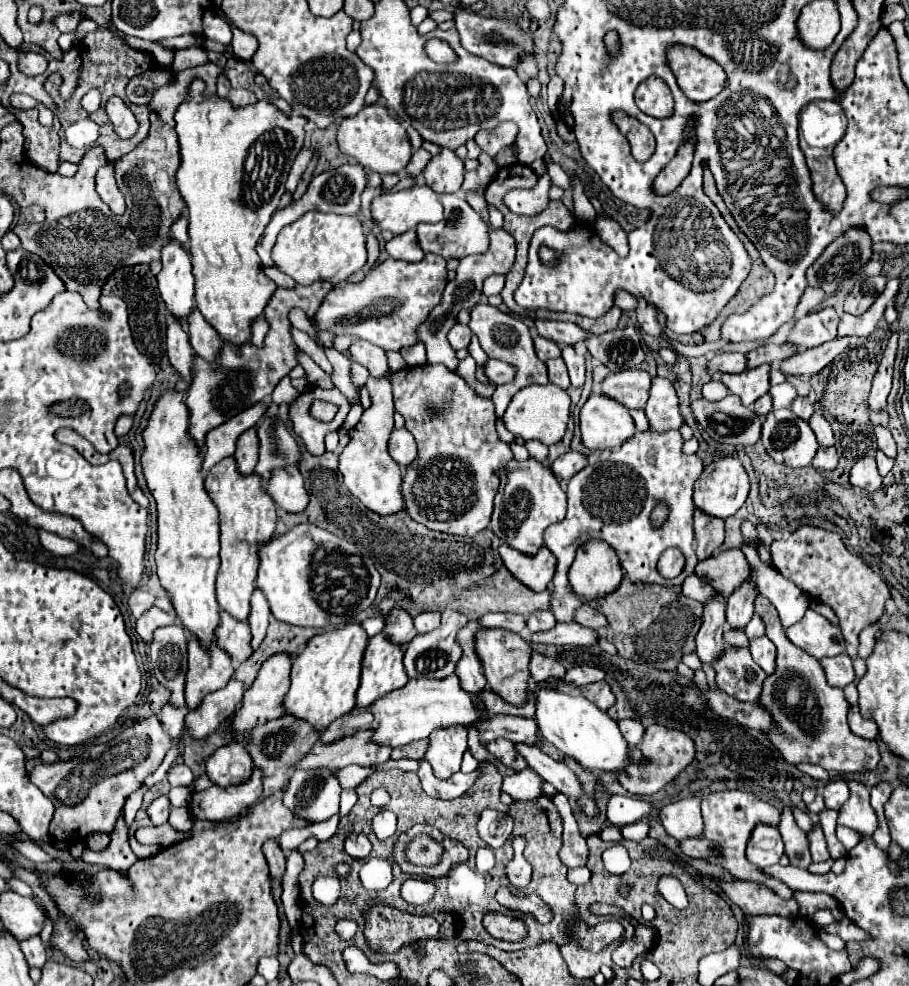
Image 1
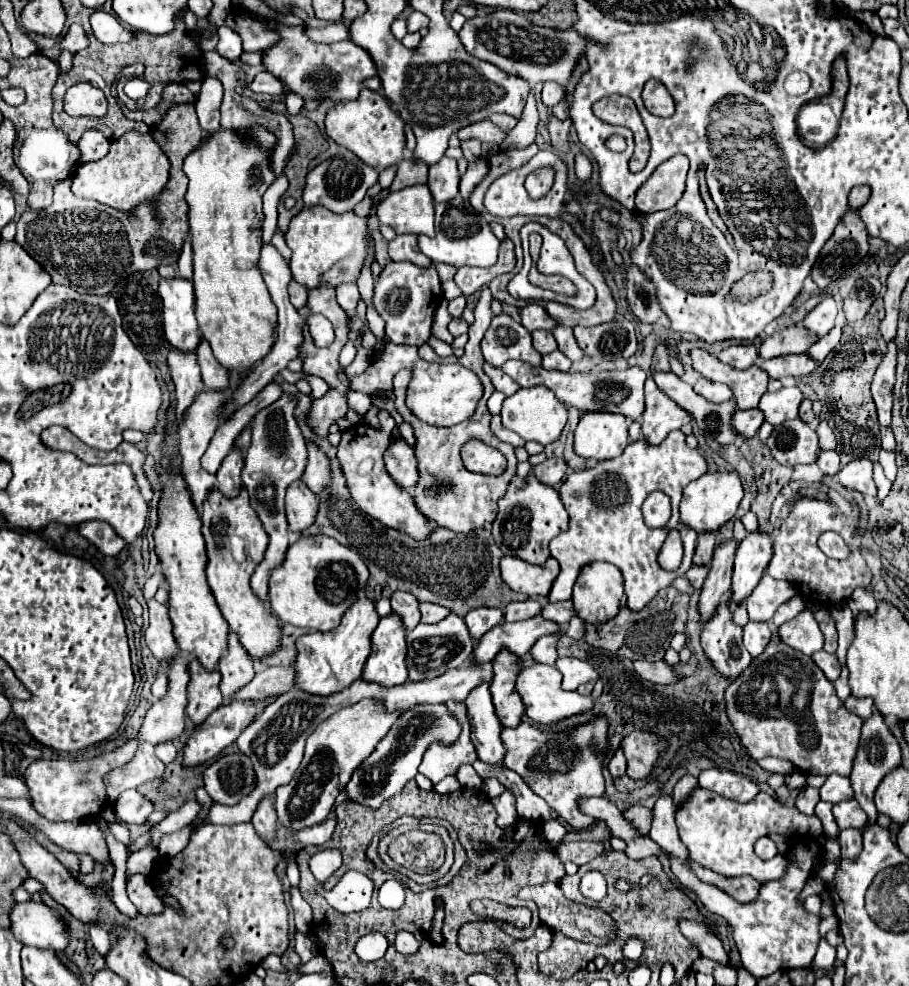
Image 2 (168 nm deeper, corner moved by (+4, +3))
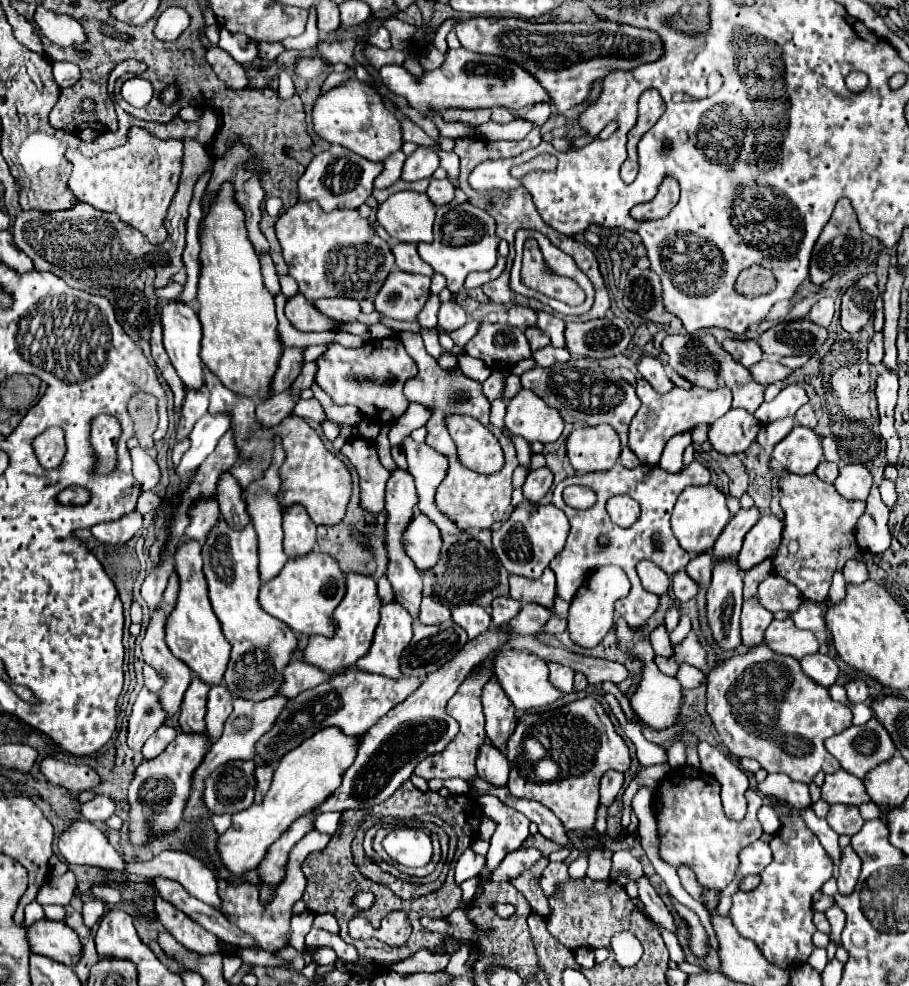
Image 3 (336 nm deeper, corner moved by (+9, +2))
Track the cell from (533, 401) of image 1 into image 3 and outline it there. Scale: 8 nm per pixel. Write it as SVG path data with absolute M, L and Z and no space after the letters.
M522 390L508 402L506 426L512 434L524 436L528 442L556 442L564 430L562 416L548 408L532 390Z

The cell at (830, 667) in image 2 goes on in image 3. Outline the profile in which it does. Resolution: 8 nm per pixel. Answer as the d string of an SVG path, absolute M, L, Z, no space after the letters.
M818 652L804 656L800 660L800 666L802 666L802 672L806 676L810 676L810 680L814 680L816 684L820 684L824 688L830 688L832 684L836 684L836 678L840 674L838 664L830 656L822 656Z

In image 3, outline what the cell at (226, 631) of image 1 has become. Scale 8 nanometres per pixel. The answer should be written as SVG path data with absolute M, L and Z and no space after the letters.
M224 684L212 686L208 694L208 706L206 706L206 738L212 746L222 736L222 726L226 718L232 712L232 696Z

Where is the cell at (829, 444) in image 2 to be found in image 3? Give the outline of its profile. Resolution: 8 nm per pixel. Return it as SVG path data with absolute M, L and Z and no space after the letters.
M824 438L822 440L822 446L824 446L824 456L828 462L840 462L840 456L838 456L838 446L832 438Z

